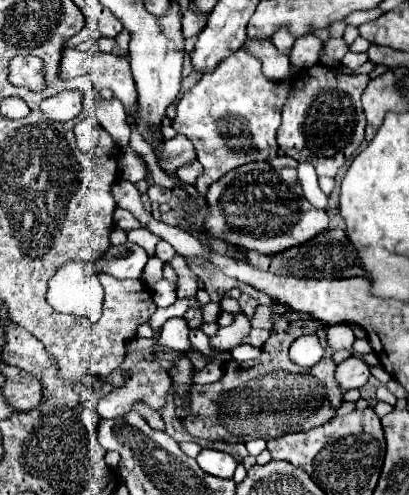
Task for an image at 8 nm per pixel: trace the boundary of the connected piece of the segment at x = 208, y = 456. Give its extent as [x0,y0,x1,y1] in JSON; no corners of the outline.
[195,450,237,478]

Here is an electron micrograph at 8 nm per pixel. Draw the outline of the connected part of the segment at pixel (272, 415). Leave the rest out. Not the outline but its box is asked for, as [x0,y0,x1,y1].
[183,304,343,442]

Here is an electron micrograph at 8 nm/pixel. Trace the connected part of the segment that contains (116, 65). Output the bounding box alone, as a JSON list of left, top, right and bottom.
[59,48,137,130]

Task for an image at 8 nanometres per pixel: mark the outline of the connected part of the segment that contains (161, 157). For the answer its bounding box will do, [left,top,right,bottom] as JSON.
[157,134,195,174]

